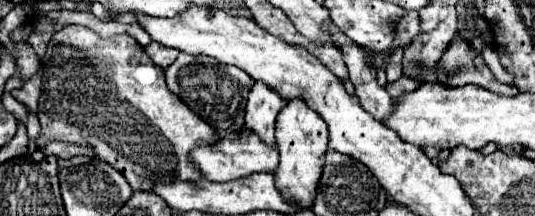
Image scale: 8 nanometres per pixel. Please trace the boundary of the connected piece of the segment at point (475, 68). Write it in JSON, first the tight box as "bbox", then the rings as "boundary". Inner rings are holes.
{"bbox":[437,36,519,96],"boundary":[[[457,36],[443,52],[439,66],[437,66],[437,74],[439,74],[439,82],[447,84],[447,86],[477,84],[477,86],[483,86],[485,90],[501,94],[501,96],[519,94],[519,90],[513,84],[499,82],[491,74],[483,56],[465,38],[457,38]]]}

